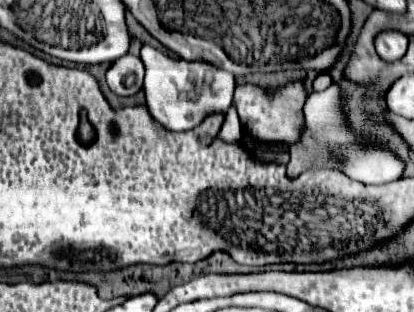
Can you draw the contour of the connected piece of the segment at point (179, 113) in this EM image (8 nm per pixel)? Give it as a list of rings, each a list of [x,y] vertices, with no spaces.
[[[141,50],[145,64],[145,98],[153,118],[167,130],[191,130],[199,124],[203,114],[211,110],[227,110],[233,102],[235,78],[225,70],[215,70],[207,62],[183,62],[165,56],[159,50]]]

